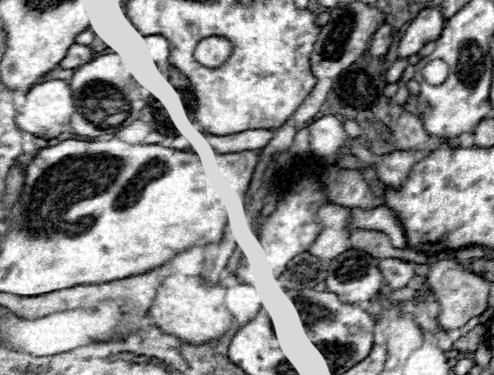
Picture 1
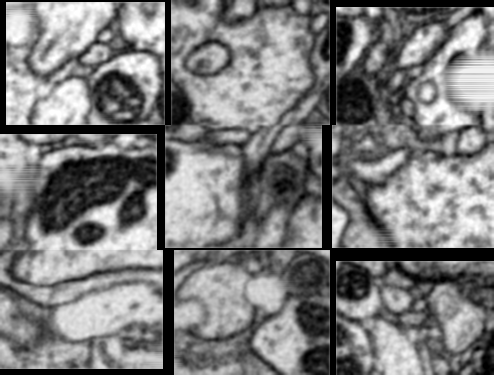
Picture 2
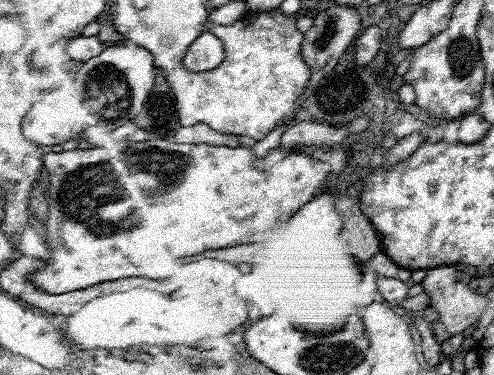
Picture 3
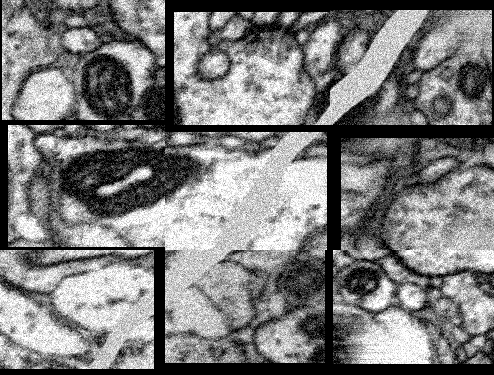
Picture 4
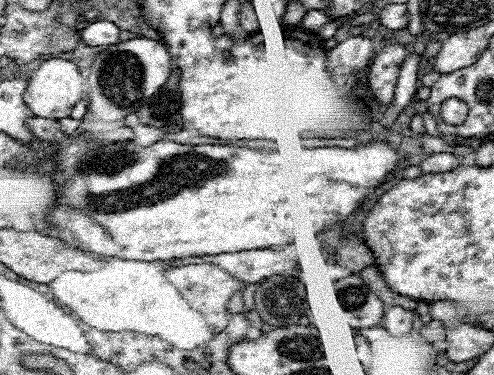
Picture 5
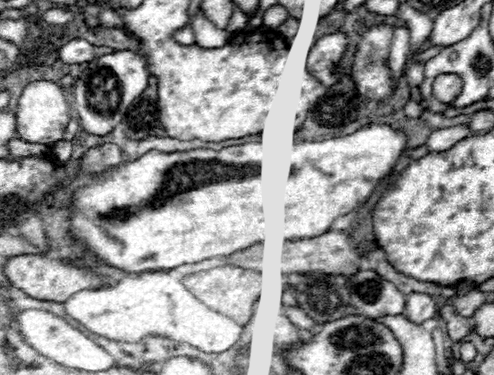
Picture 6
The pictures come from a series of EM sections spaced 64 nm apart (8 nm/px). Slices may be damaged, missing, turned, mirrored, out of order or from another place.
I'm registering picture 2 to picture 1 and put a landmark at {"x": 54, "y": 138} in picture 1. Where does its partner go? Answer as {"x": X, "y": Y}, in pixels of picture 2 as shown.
{"x": 58, "y": 142}

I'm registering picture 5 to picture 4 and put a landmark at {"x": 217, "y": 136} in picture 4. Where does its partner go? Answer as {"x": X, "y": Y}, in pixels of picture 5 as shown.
{"x": 227, "y": 136}

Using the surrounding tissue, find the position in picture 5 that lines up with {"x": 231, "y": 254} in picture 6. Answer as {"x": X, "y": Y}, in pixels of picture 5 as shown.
{"x": 222, "y": 253}

